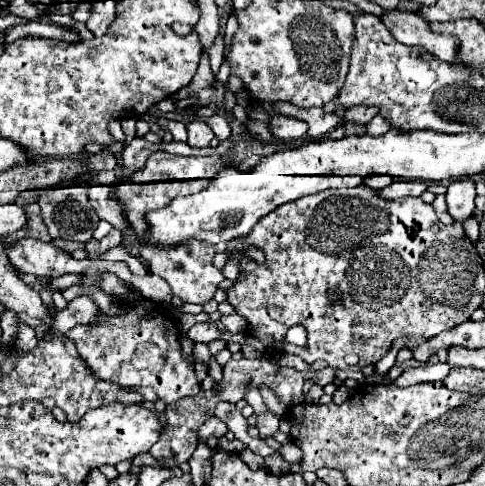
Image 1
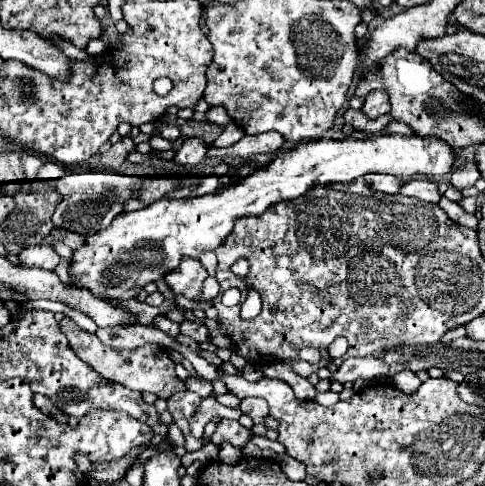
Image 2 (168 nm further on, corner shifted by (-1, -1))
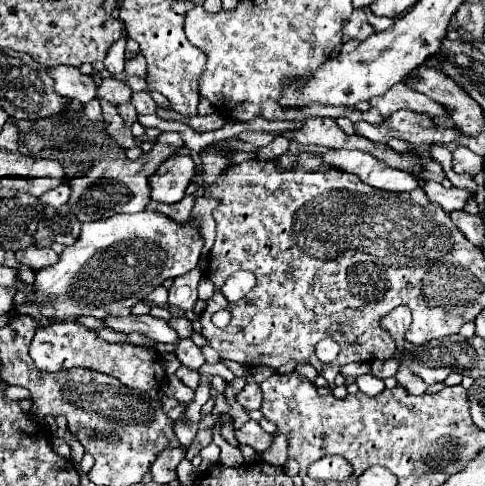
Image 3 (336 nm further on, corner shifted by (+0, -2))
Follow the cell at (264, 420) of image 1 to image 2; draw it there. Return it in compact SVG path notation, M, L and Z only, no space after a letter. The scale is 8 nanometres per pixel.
M244 398L240 404L240 410L248 414L254 420L254 424L262 424L264 418L268 416L268 408L262 398Z

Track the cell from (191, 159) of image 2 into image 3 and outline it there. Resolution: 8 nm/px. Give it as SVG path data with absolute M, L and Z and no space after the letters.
M171 157L159 165L155 175L149 177L151 199L159 203L179 203L185 197L185 189L193 177L195 163L191 157Z

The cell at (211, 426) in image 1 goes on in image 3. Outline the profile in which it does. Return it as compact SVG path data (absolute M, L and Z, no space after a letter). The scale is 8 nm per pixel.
M247 421L239 431L235 431L235 435L237 435L239 443L251 445L257 453L265 451L265 449L271 445L271 441L273 441L273 435L271 435L271 433L265 433L265 431L259 427L257 421Z

